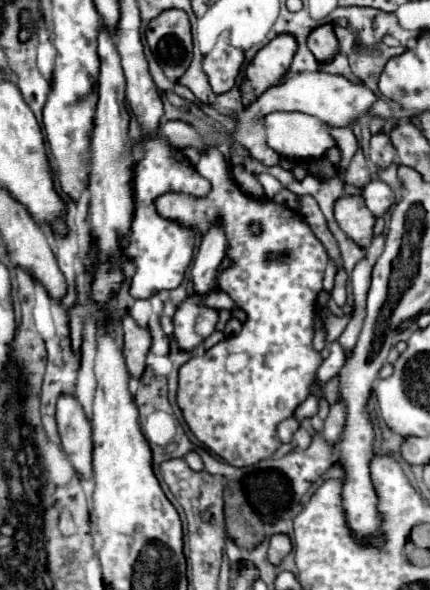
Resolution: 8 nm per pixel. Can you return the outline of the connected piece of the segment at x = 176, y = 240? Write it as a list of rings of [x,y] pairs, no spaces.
[[[146,140],[144,150],[146,154],[136,164],[134,172],[136,210],[132,220],[132,232],[128,236],[130,244],[126,248],[126,258],[132,258],[136,262],[136,274],[130,284],[130,294],[134,298],[150,298],[162,290],[172,290],[180,286],[194,254],[194,230],[182,226],[176,220],[160,216],[156,210],[156,198],[168,192],[204,198],[212,188],[212,184],[196,172],[196,168],[182,156],[182,152],[178,152],[178,148],[170,146],[166,140]]]

